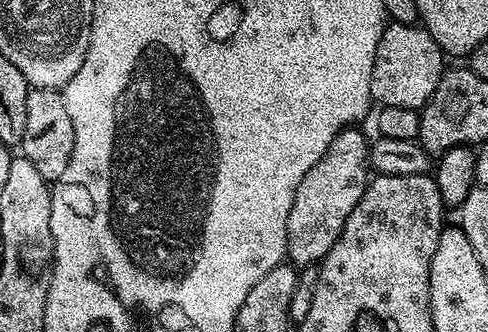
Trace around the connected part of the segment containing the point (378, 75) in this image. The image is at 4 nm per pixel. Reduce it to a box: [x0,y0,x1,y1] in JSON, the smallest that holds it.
[371,23,447,110]

